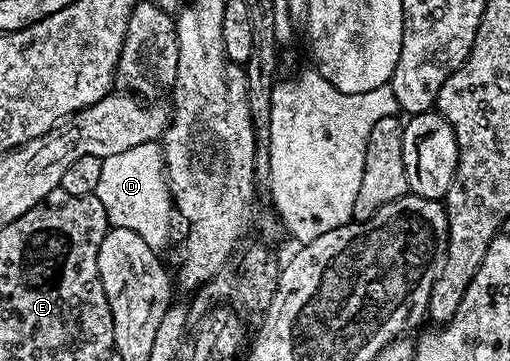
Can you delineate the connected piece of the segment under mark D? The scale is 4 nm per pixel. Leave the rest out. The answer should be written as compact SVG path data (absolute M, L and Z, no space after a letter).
M146 142L126 152L103 158L100 183L94 195L101 200L107 221L112 227L131 228L141 234L151 249L164 251L171 236L171 220L175 217L175 209L162 147L158 143Z

